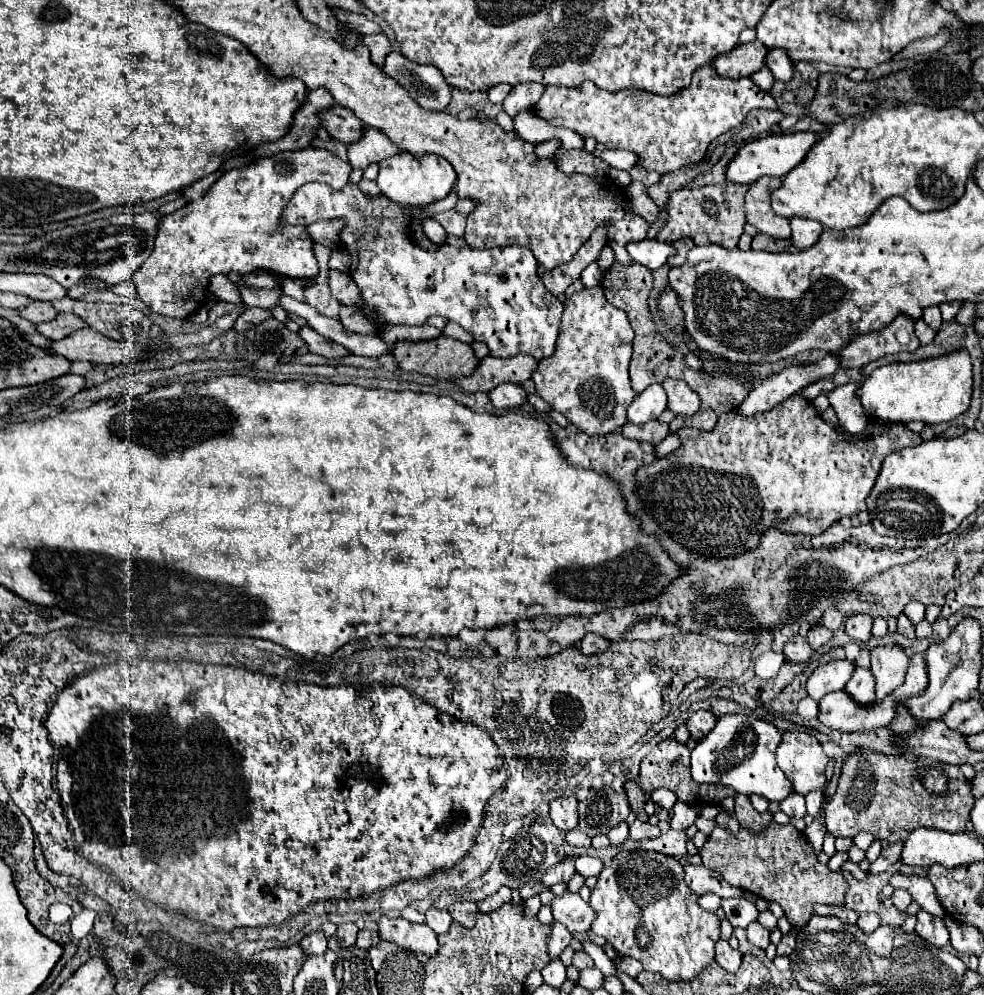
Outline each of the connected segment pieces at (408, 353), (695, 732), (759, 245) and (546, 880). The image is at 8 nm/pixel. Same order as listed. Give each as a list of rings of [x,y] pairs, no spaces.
[[[439,336],[429,342],[397,342],[393,346],[393,356],[399,364],[401,370],[405,372],[419,372],[431,378],[461,378],[461,376],[471,376],[475,368],[479,366],[479,358],[475,356],[471,344],[459,342],[449,336]]]
[[[697,710],[697,712],[693,712],[693,714],[689,716],[689,720],[685,722],[685,726],[687,726],[687,730],[689,730],[691,738],[699,742],[699,740],[703,740],[703,738],[705,738],[705,734],[707,734],[707,732],[711,732],[711,730],[713,730],[715,720],[717,720],[717,718],[715,718],[711,712]]]
[[[757,232],[753,236],[751,248],[753,250],[767,250],[767,252],[787,252],[787,250],[791,250],[791,242],[789,240],[775,240],[763,232]]]
[[[569,858],[569,860],[563,860],[563,862],[547,868],[547,872],[543,874],[543,880],[541,880],[541,882],[543,882],[547,888],[553,886],[553,884],[557,884],[557,882],[565,882],[565,884],[567,884],[573,874],[575,874],[575,866],[573,866],[573,860]]]

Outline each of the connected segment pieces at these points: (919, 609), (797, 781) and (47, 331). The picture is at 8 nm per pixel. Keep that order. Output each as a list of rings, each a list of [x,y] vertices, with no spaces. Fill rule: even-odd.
[[[909,602],[909,604],[905,606],[903,614],[905,614],[913,624],[917,624],[917,622],[921,622],[921,620],[925,618],[925,606],[919,604],[919,602]]]
[[[787,730],[777,750],[781,770],[791,778],[795,792],[807,794],[827,784],[825,768],[829,764],[817,738],[805,730]]]
[[[59,314],[55,320],[51,320],[51,322],[41,322],[41,324],[37,324],[35,326],[35,330],[39,332],[39,334],[43,334],[45,338],[49,338],[49,340],[61,340],[61,338],[65,338],[67,334],[71,334],[71,332],[75,332],[75,330],[79,330],[79,328],[85,328],[87,324],[79,318],[79,316],[75,316],[75,314]]]

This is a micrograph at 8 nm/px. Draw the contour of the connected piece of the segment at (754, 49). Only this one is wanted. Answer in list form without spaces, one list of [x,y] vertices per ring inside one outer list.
[[[753,40],[747,44],[739,44],[735,46],[735,50],[717,56],[713,60],[713,66],[721,76],[743,78],[761,70],[765,66],[765,56],[767,46],[763,46],[759,40]]]

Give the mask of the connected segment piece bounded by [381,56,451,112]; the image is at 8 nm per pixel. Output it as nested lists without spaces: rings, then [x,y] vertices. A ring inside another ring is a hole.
[[[403,56],[403,60],[387,58],[381,66],[381,72],[397,78],[397,82],[411,94],[411,98],[435,112],[445,112],[451,102],[451,88],[443,74],[435,70],[435,66],[421,66]]]

